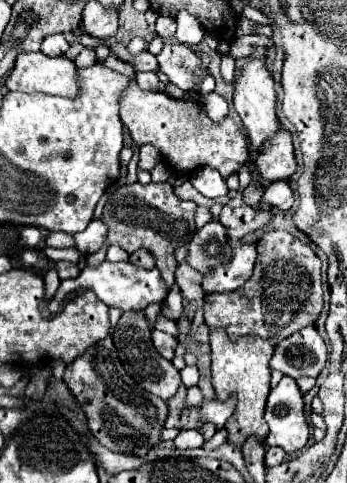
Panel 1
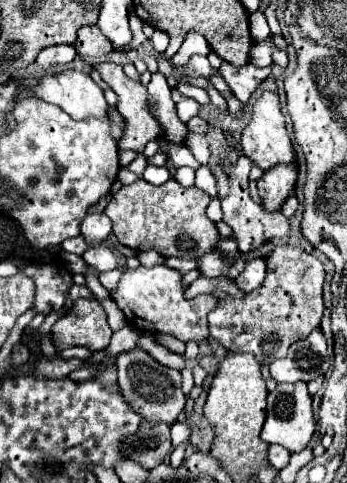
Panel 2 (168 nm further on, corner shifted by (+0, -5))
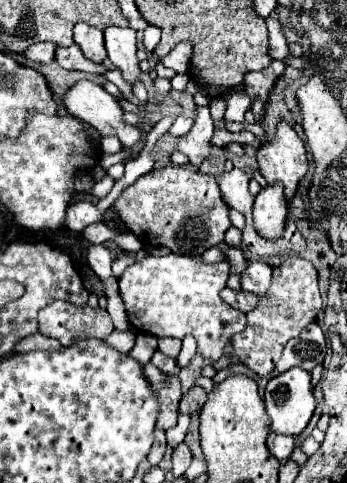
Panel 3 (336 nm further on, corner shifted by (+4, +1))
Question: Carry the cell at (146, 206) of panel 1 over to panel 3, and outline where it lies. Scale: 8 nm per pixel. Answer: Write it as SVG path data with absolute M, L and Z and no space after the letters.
M166 166L166 168L152 170L150 174L140 176L134 184L130 184L122 190L122 194L112 204L112 210L118 214L118 218L124 222L124 226L136 238L146 242L146 246L152 246L152 248L164 246L164 248L170 248L174 254L188 254L188 256L198 256L204 250L222 244L224 232L230 226L228 206L224 204L224 200L220 196L216 178L196 172L188 166Z

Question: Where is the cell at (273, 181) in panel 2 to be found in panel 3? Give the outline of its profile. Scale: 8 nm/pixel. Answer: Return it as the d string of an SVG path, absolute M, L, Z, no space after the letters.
M268 184L254 200L254 226L266 238L282 236L288 216L288 202L284 200L282 184Z

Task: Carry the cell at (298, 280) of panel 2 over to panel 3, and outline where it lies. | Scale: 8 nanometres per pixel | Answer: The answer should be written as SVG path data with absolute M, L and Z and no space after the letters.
M286 254L282 262L274 266L272 284L266 296L258 296L258 306L246 314L248 326L232 336L232 348L240 362L244 362L250 370L260 376L266 376L274 370L286 342L316 320L316 314L322 308L322 298L318 290L318 270L312 262L302 258L300 254Z

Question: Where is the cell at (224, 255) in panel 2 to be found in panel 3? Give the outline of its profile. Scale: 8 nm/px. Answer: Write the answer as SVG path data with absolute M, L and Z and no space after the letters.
M222 246L222 252L226 256L226 262L230 264L230 278L228 278L228 288L240 290L240 274L246 268L246 258L240 248L234 246Z

